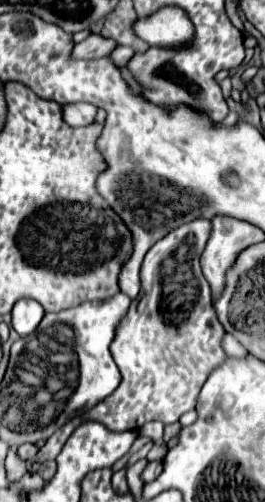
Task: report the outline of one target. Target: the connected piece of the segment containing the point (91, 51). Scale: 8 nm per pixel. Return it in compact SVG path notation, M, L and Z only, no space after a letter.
M88 36L84 42L76 44L74 50L72 50L72 58L74 60L94 60L94 58L102 58L106 54L110 54L112 50L116 48L116 42L114 40L106 40L102 36Z

